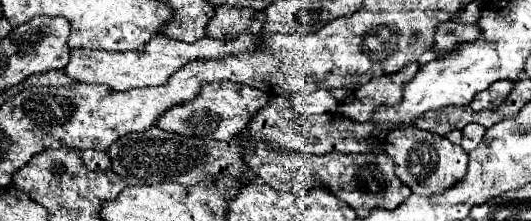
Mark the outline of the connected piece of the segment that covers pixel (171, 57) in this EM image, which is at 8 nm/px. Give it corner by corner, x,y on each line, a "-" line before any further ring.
153,36
143,50
131,50
131,52
107,52
107,50
91,50
91,48
75,48
71,50
71,60
63,68
63,72
77,80
87,84
105,84
113,90
129,90
129,88
141,88
141,86
159,86
169,80
181,66
185,66
191,60
199,58
221,58
225,54
239,54
245,50
251,50
261,36
239,36
237,40
225,40
225,38
201,38
195,44
171,40
167,36

